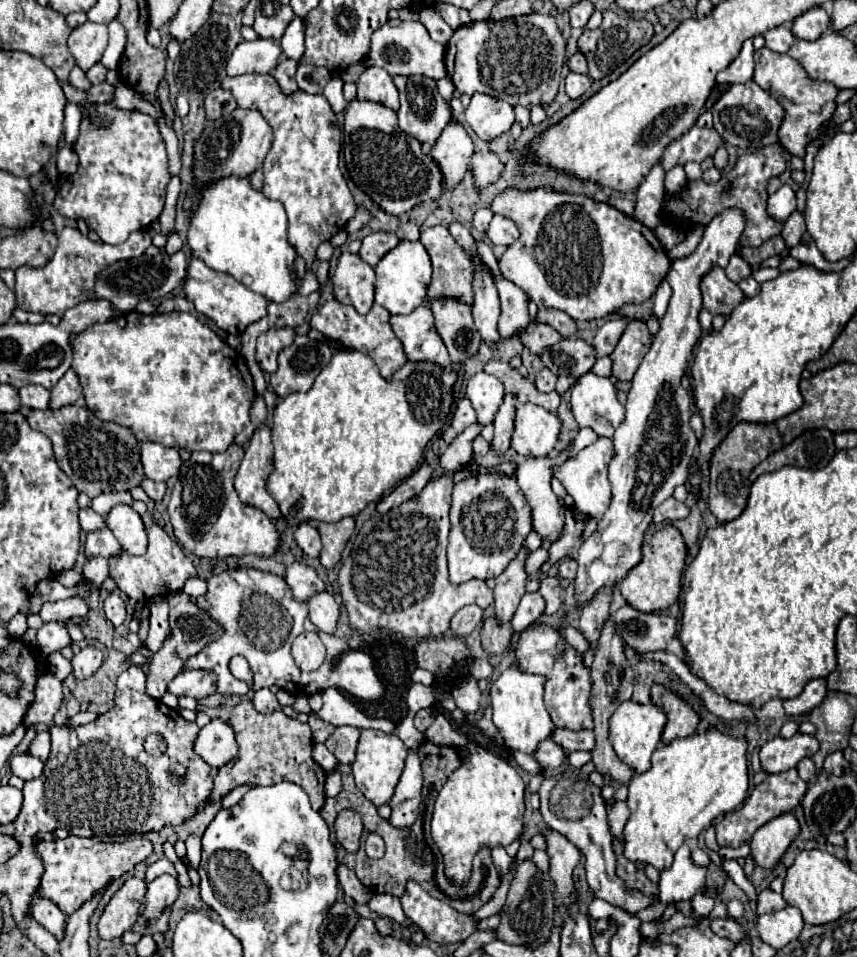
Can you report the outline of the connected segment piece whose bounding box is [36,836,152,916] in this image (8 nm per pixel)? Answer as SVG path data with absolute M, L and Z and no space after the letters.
M68 836L56 842L38 842L36 850L44 862L44 876L40 882L42 896L50 898L64 914L76 912L94 892L106 888L112 880L118 880L122 874L132 870L138 862L146 860L152 854L152 842L144 836L134 836L124 842L98 842L92 838Z

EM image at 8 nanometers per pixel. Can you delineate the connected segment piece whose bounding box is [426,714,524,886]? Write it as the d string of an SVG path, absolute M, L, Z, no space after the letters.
M442 714L436 716L432 726L426 730L426 738L432 738L436 744L468 748L460 768L456 768L442 786L432 816L432 838L444 856L444 874L454 886L466 886L470 882L472 858L482 846L506 848L510 842L520 838L524 818L524 782L506 760L468 740Z

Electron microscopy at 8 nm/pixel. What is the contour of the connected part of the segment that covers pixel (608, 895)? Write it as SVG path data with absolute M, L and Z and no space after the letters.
M564 770L560 774L544 776L542 786L538 790L540 796L540 814L544 822L556 830L562 832L572 844L578 844L580 852L586 858L586 878L590 884L590 890L596 894L596 898L602 898L614 906L620 906L628 912L638 912L648 906L652 906L654 898L644 896L636 890L628 890L624 882L616 876L616 856L612 850L612 834L606 820L606 802L600 794L600 788L594 786L588 776L584 776L578 770Z

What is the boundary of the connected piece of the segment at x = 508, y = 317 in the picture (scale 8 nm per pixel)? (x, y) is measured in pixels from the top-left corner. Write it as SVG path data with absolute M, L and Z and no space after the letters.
M502 278L496 280L498 298L502 304L502 314L498 322L498 332L502 338L512 338L518 330L530 324L528 316L528 296L514 282Z

